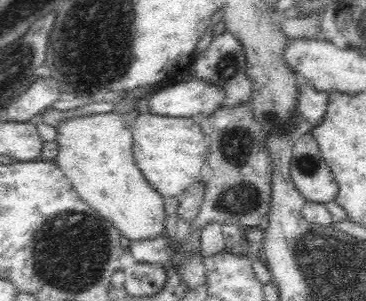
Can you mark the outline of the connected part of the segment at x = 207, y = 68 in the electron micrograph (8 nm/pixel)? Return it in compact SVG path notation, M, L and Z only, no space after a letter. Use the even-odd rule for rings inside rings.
M225 30L220 35L213 37L210 45L193 59L195 68L193 77L207 81L225 90L226 98L222 105L231 106L245 103L252 96L253 86L247 73L246 53L239 40Z

